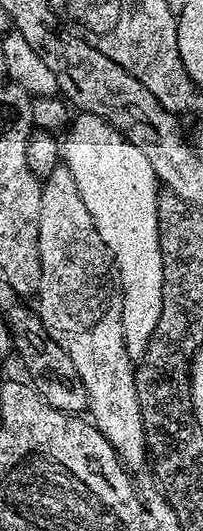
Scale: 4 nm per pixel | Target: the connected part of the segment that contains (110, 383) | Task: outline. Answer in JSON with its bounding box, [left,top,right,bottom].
[35,164,149,476]

